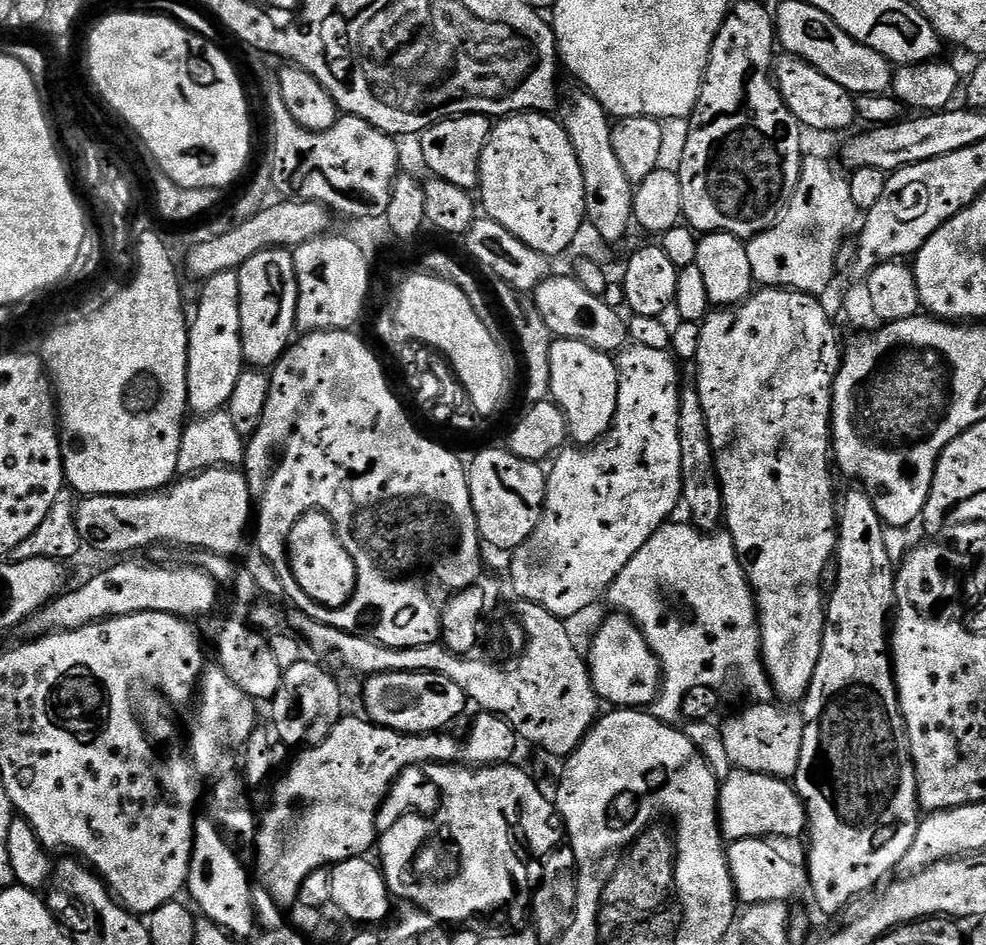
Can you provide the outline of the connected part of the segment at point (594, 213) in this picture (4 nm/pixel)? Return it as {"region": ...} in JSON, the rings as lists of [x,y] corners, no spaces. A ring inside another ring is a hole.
{"region":[[[586,90],[572,92],[568,96],[568,101],[564,104],[564,116],[562,123],[570,142],[576,151],[578,166],[582,166],[582,178],[586,186],[586,220],[598,228],[599,234],[605,242],[620,240],[628,232],[628,227],[633,227],[634,217],[632,215],[632,198],[634,195],[634,181],[628,177],[626,170],[622,170],[622,162],[618,162],[618,154],[614,154],[614,142],[612,141],[612,125],[608,112]]]}

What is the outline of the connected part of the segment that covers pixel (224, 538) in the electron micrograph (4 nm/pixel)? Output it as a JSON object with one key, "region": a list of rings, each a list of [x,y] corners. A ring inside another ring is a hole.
{"region":[[[208,468],[194,476],[177,479],[167,490],[139,496],[84,496],[81,501],[76,504],[76,525],[81,541],[100,552],[124,552],[120,554],[135,553],[132,552],[135,548],[151,540],[161,540],[164,544],[181,544],[191,550],[207,550],[236,558],[244,548],[244,531],[247,528],[249,531],[254,516],[248,479],[236,468]]]}

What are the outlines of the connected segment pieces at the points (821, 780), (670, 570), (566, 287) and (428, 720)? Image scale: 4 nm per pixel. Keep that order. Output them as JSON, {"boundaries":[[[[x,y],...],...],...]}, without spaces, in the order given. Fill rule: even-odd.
{"boundaries":[[[[859,486],[844,496],[844,504],[838,508],[838,523],[836,525],[836,550],[834,553],[834,572],[836,568],[836,585],[826,596],[826,611],[824,613],[824,633],[822,634],[822,654],[818,658],[818,666],[814,670],[814,678],[808,687],[808,693],[802,701],[802,715],[804,718],[804,733],[802,734],[802,754],[798,758],[798,770],[794,777],[794,787],[800,796],[804,809],[808,812],[808,826],[806,841],[808,840],[808,864],[806,863],[806,884],[812,888],[812,896],[816,904],[832,916],[840,912],[855,896],[868,892],[879,880],[887,881],[899,869],[902,858],[906,858],[906,850],[914,843],[914,834],[918,834],[918,826],[922,819],[922,809],[916,798],[916,767],[912,761],[912,751],[908,745],[908,731],[906,722],[902,718],[900,699],[896,693],[896,676],[892,672],[892,657],[890,655],[890,617],[896,607],[895,582],[896,568],[886,550],[884,537],[886,525],[884,520],[874,510],[874,502],[867,492]]],[[[669,522],[663,524],[656,533],[650,538],[650,542],[646,542],[646,546],[642,546],[642,550],[638,550],[638,554],[634,554],[634,558],[630,558],[630,562],[626,562],[626,566],[608,587],[606,600],[613,604],[617,613],[623,614],[629,620],[633,620],[640,628],[641,634],[646,638],[646,642],[650,646],[650,650],[658,658],[660,663],[660,690],[656,694],[655,700],[650,705],[650,711],[654,718],[658,718],[663,724],[673,726],[681,723],[682,717],[682,698],[686,698],[689,690],[694,690],[694,686],[710,686],[717,690],[723,689],[723,684],[729,684],[732,688],[741,688],[752,702],[768,702],[773,699],[772,682],[768,678],[768,672],[764,668],[764,657],[760,655],[760,617],[756,610],[756,598],[752,594],[752,586],[748,582],[748,575],[745,574],[744,568],[740,564],[740,559],[736,553],[736,547],[732,541],[732,535],[726,530],[717,530],[715,532],[702,532],[699,528],[693,528],[691,523],[675,524]]],[[[549,275],[548,279],[543,280],[536,289],[534,289],[534,307],[539,312],[544,321],[547,322],[549,330],[553,337],[561,340],[581,340],[590,346],[594,346],[600,352],[616,354],[621,351],[629,343],[628,328],[624,325],[624,320],[607,304],[607,299],[604,296],[595,296],[590,294],[590,290],[585,290],[582,287],[582,282],[576,280],[575,275],[556,276]]],[[[387,672],[369,676],[364,683],[363,715],[373,724],[381,724],[395,732],[427,734],[447,729],[451,720],[464,712],[466,697],[462,686],[433,672]]]]}

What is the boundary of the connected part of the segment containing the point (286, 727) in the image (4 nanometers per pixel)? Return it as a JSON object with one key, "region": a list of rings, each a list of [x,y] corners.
{"region":[[[305,658],[295,666],[284,669],[282,686],[278,686],[278,694],[270,702],[270,708],[270,724],[274,729],[275,739],[292,750],[303,750],[322,743],[330,730],[334,730],[334,726],[342,719],[345,711],[339,682],[322,665],[315,664],[312,658]]]}

